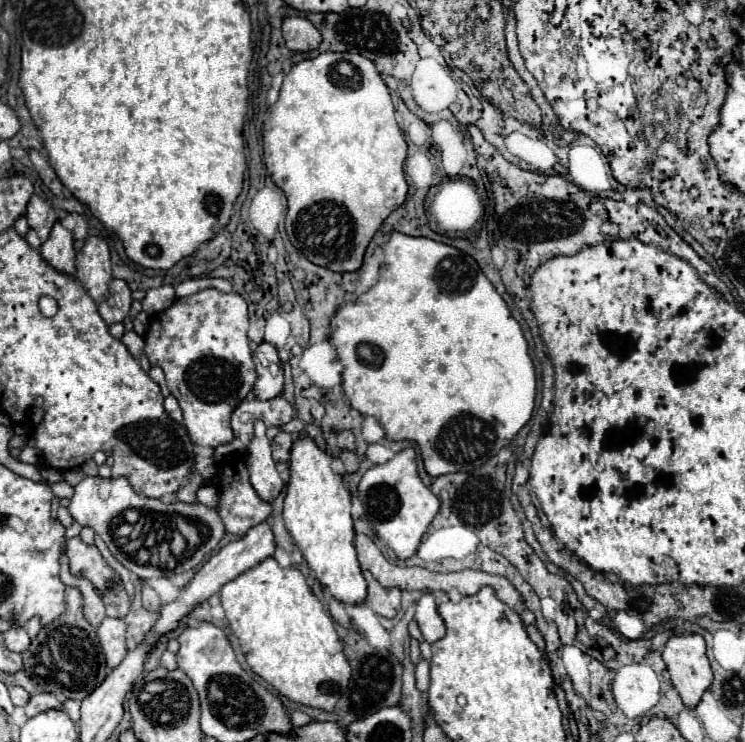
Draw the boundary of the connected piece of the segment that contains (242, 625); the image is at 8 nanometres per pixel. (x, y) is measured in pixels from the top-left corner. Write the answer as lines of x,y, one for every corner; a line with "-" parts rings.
268,557
268,559
264,559
262,563
258,563
256,567
244,571
242,575
238,575
234,581
226,583
220,590
219,596
221,607
211,607
213,613
212,625
216,625
216,627
220,627
220,629
224,631
224,635
226,635
226,639
230,641
232,651
234,651
236,661
240,663
240,667
242,667
244,671
248,669
248,675
252,675
252,671
254,671
254,673
260,675
264,681
268,681
272,687
276,687
280,695
284,695
284,697
288,697
288,699
292,699
292,701
296,701
296,703
310,705
310,707
318,707
318,709
322,709
322,711
332,711
334,705
336,705
336,701
340,699
340,697
338,697
338,691
340,691
340,695
342,695
342,693
346,691
346,687
348,687
348,681
350,681
350,665
348,665
348,661
346,661
346,657
344,657
342,643
340,643
340,639
338,639
338,635
336,635
332,617
324,611
322,603
312,595
308,583
306,583
306,579
304,579
304,575
302,575
296,567
282,569
282,567
276,563
274,557

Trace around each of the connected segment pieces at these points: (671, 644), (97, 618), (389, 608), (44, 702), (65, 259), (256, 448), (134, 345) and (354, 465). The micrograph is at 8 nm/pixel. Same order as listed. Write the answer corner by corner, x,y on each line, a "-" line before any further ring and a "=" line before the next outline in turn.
672,635
662,651
670,679
686,707
696,707
712,685
712,669
702,635
=
62,547
62,553
60,553
60,581
64,585
72,585
76,589
80,589
82,593
82,599
84,599
84,615
88,619
90,625
98,627
102,623
102,619
106,617
104,615
104,603
102,599
96,595
96,589
94,585
84,579
84,577
74,577
70,571
68,571
68,557
66,557
66,547
=
364,571
364,577
368,581
368,597
364,601
364,605
368,605
374,613
392,619
398,611
400,611
400,589
388,589
382,587
370,571
=
38,693
38,695
32,695
32,699
28,701
26,715
34,717
34,715
38,715
42,711
50,711
50,709
64,709
64,705
60,699
56,699
50,693
=
56,223
56,227
52,229
52,235
48,237
48,241
40,247
42,257
46,259
48,265
52,265
56,271
66,273
70,277
74,277
76,273
76,251
74,251
74,237
68,229
64,229
60,223
=
264,421
254,423
254,435
248,445
248,459
246,467
250,473
250,483
256,489
256,493
272,503
280,489
284,487
284,481
280,473
276,471
274,459
272,459
272,449
270,449
270,439
266,437
266,425
=
126,331
120,341
128,347
128,351
134,355
134,357
140,357
142,351
144,351
144,339
140,335
136,335
134,331
=
342,451
342,453
340,453
340,459
342,459
342,463
344,463
344,467
346,467
346,471
348,471
348,473
358,471
360,461
358,461
358,457
356,457
356,453
354,453
354,451

